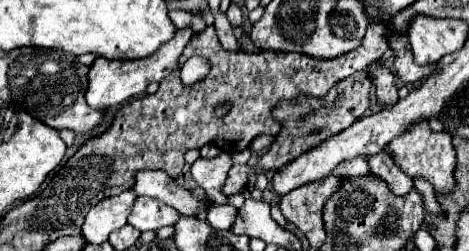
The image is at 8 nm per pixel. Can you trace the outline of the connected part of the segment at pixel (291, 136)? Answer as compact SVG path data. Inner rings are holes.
M362 71L360 75L354 75L352 79L346 79L344 83L340 83L340 87L334 87L334 91L328 93L324 99L300 97L296 103L280 103L274 109L274 117L282 123L282 131L278 133L270 151L258 159L260 169L262 171L280 169L290 159L300 157L310 147L316 147L326 139L330 139L332 135L338 135L340 131L348 129L370 107L370 97L368 97L370 87L372 87L372 81L368 79L366 71Z

